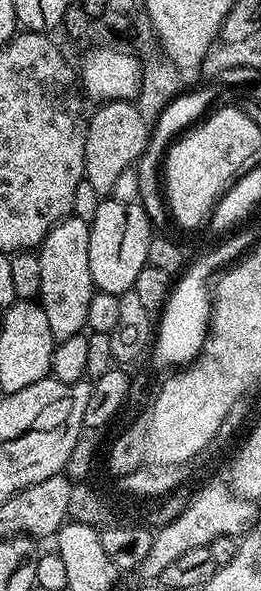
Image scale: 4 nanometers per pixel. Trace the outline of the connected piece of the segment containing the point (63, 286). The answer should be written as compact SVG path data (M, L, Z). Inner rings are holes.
M67 216L48 232L37 251L40 260L40 292L38 298L48 316L52 336L56 340L76 336L87 329L89 305L92 304L96 287L88 268L88 240L90 224L73 216Z

